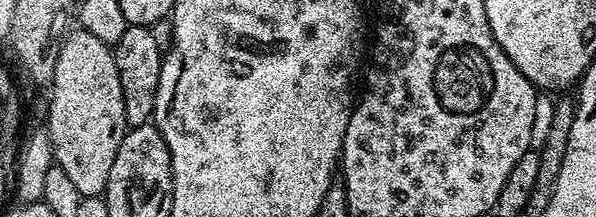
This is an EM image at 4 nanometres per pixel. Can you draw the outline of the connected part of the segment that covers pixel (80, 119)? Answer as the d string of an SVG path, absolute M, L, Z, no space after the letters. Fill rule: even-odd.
M83 29L65 35L58 53L58 65L54 65L51 91L46 130L52 142L55 166L66 169L80 195L103 196L110 165L114 165L118 145L122 145L124 132L129 130L113 48Z

